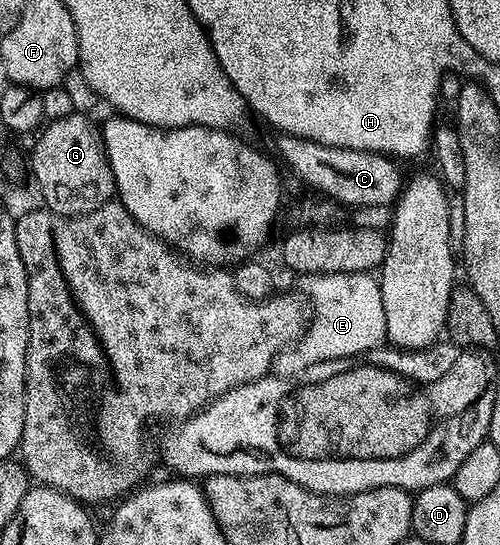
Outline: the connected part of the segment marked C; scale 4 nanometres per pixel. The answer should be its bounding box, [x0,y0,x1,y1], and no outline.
[274,135,404,208]

